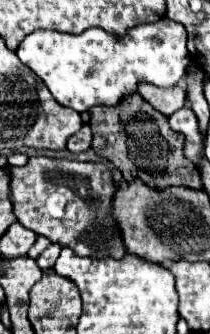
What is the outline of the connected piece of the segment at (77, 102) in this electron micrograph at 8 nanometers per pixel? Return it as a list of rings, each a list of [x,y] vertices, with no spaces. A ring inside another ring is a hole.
[[[161,18],[153,24],[139,24],[131,28],[125,38],[111,36],[101,28],[89,28],[77,36],[35,30],[19,44],[17,56],[47,84],[59,104],[77,112],[101,104],[115,106],[125,94],[137,92],[139,80],[149,80],[159,86],[175,86],[191,62],[185,26],[169,18]]]

